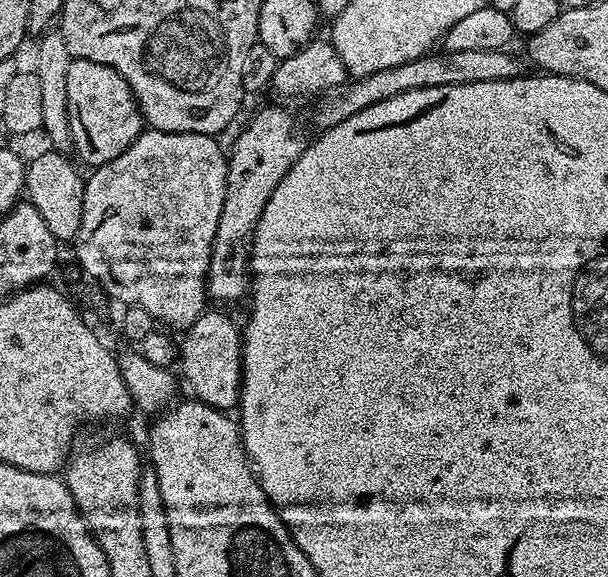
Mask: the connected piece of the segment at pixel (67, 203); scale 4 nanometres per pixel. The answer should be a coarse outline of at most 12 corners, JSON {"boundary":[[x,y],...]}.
{"boundary":[[68,153],[28,159],[24,193],[58,243],[76,239],[85,178]]}

